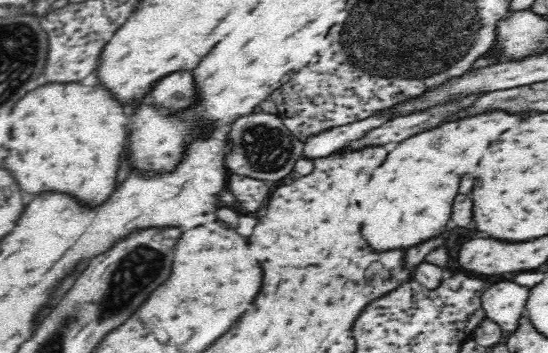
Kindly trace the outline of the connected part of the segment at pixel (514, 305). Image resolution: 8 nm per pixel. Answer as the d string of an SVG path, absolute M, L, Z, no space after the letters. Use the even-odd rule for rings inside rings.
M497 281L488 287L481 297L487 318L499 323L505 333L517 329L521 313L527 301L527 287L515 281Z

